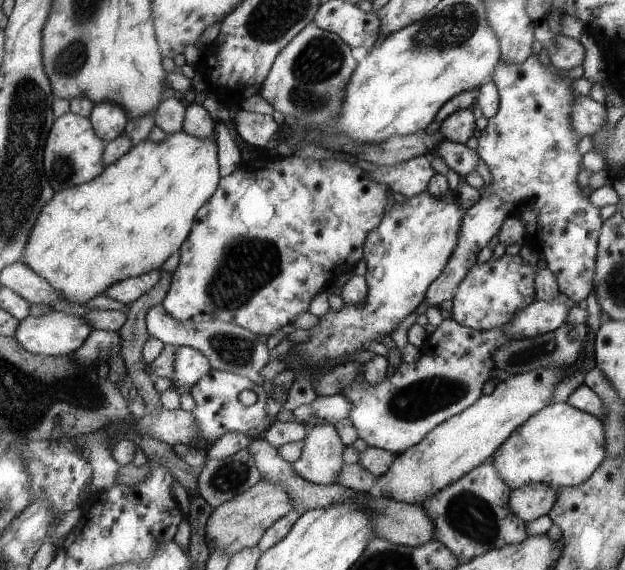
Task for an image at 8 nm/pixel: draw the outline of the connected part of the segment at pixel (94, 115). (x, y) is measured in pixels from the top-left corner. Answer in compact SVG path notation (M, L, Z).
M106 100L94 105L89 119L98 132L98 136L102 137L103 142L110 144L125 132L125 126L129 123L130 118L122 106L109 103Z

